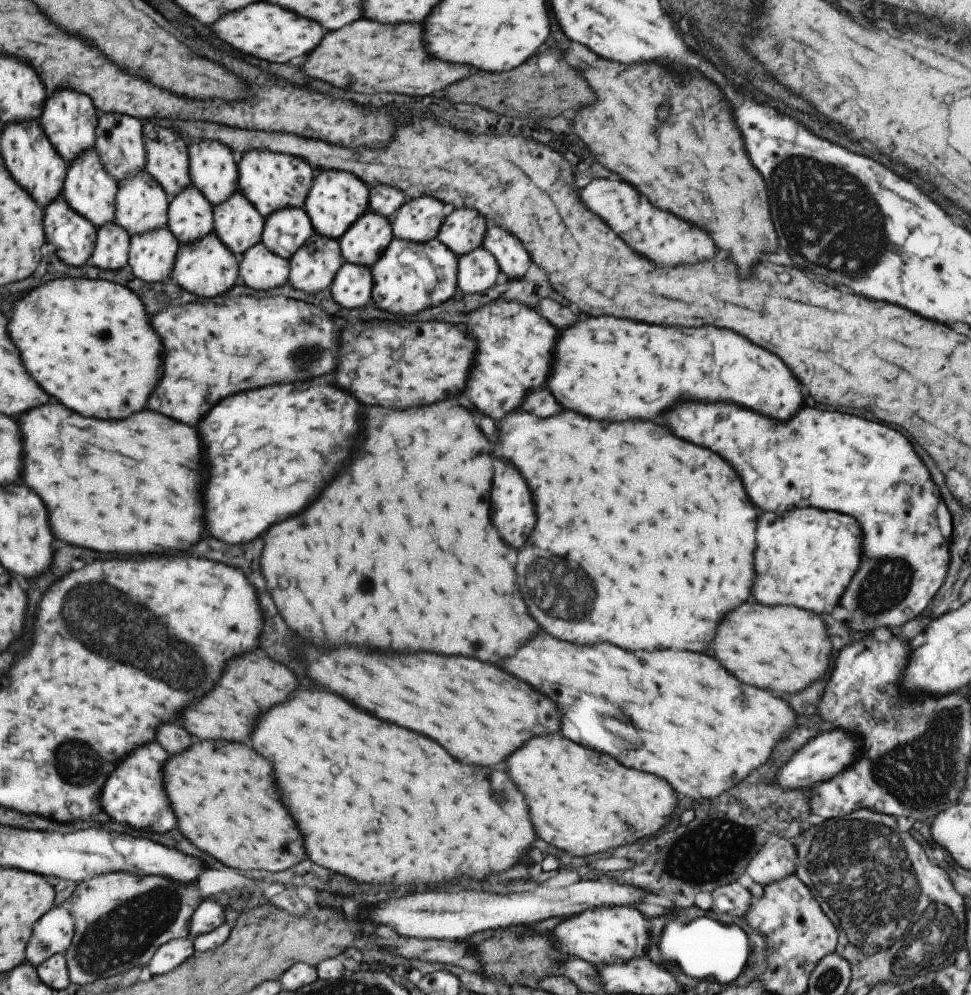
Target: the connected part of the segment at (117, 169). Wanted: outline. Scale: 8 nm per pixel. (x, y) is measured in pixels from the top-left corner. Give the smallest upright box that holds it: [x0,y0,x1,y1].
[95,113,147,182]

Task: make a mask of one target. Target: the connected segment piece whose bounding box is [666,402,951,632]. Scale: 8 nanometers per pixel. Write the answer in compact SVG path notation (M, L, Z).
M686 402L686 404L680 404L672 412L666 414L666 422L670 424L670 428L674 430L676 436L680 436L680 438L684 438L688 442L700 444L704 448L710 448L710 450L718 452L724 460L728 460L736 468L736 472L740 474L742 484L744 484L750 500L756 506L760 506L764 512L770 512L770 510L772 512L784 512L784 510L792 510L792 508L814 506L814 508L822 508L822 510L836 510L839 513L844 512L844 514L850 514L850 516L854 516L860 522L862 532L864 532L860 568L858 569L858 574L852 577L848 588L846 588L846 594L840 600L840 604L850 612L850 620L846 623L852 626L854 630L860 632L880 632L882 626L888 626L888 628L900 626L900 624L916 618L931 603L931 598L940 590L948 572L947 566L950 563L951 552L948 549L948 543L946 543L946 540L940 534L938 520L936 520L936 506L938 506L938 496L934 494L936 484L932 482L932 476L930 476L928 468L922 466L922 460L914 452L912 444L910 442L906 444L906 436L902 432L898 432L898 430L894 430L890 426L878 424L874 420L866 420L866 418L852 416L852 414L840 414L840 412L834 412L834 410L828 412L828 410L804 408L792 420L778 422L778 420L766 418L766 416L762 416L758 412L752 412L752 410L734 406L734 404L722 404L722 402L716 402L716 404L706 404L706 402Z

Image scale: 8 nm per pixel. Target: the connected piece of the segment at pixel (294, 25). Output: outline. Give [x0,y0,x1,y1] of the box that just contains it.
[210,2,324,62]

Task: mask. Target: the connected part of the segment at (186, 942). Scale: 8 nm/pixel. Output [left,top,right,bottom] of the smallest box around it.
[147,936,195,975]

